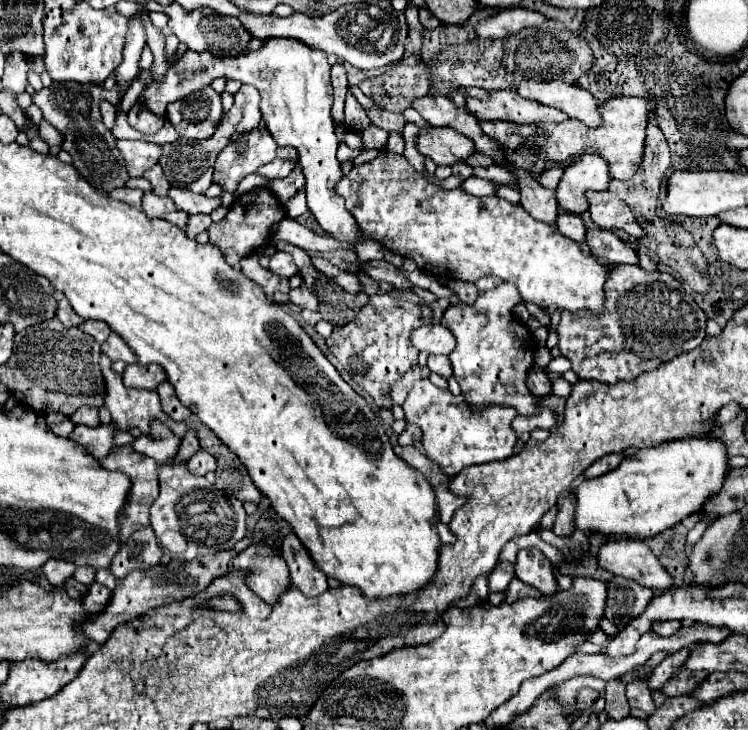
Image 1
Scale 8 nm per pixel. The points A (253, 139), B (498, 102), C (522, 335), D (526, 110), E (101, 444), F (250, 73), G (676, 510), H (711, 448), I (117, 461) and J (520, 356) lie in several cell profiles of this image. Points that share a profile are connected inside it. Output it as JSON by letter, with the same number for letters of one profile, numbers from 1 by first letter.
{"A":1,"B":2,"C":3,"D":2,"E":4,"F":5,"G":6,"H":6,"I":7,"J":3}

